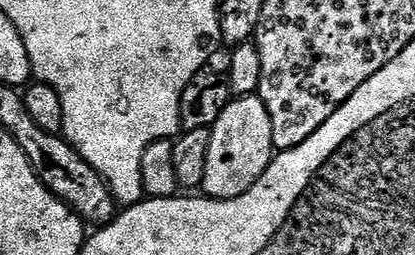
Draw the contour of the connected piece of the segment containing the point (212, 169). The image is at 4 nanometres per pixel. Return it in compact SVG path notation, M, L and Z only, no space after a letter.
M237 96L212 127L213 140L208 156L208 174L200 189L210 198L243 196L261 179L275 157L273 120L260 96Z

